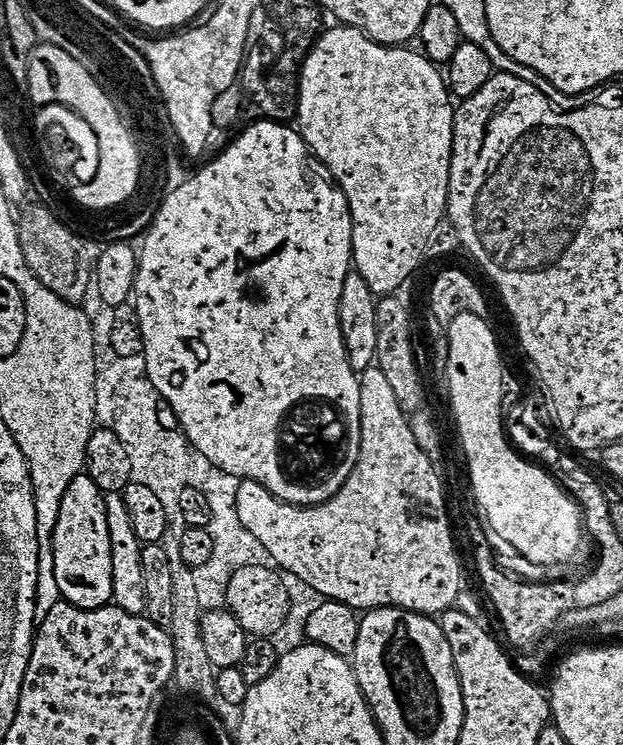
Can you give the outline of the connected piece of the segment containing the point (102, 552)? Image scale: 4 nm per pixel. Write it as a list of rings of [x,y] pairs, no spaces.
[[[81,474],[70,482],[62,498],[62,510],[58,514],[52,545],[54,566],[50,572],[56,575],[56,588],[64,595],[61,597],[75,608],[87,612],[109,607],[113,599],[108,501],[91,476]]]

